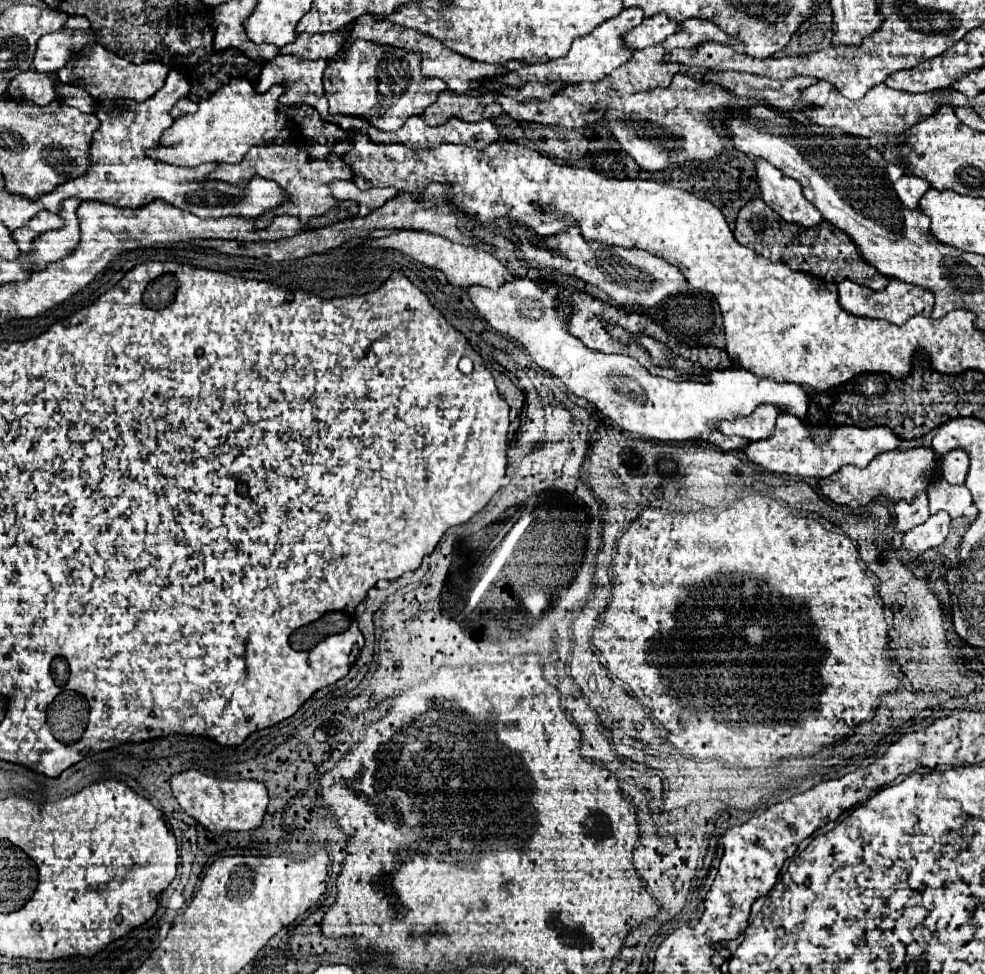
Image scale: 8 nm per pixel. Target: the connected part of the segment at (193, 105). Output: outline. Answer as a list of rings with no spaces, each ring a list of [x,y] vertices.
[[[181,98],[175,106],[173,106],[173,116],[179,118],[179,116],[185,116],[185,114],[193,114],[197,110],[197,102],[189,100],[189,98]]]

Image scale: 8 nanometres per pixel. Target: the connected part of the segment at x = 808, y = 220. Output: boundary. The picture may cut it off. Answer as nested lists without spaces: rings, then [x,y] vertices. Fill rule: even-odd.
[[[757,160],[757,182],[761,198],[771,206],[785,222],[813,228],[821,224],[819,210],[803,196],[803,188],[797,180],[785,176],[779,168],[765,160]]]

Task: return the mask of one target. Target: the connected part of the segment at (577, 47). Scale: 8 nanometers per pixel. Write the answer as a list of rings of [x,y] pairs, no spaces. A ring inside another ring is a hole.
[[[627,8],[621,10],[615,18],[603,22],[601,26],[597,26],[591,34],[577,38],[571,44],[571,50],[567,56],[559,58],[559,60],[549,60],[549,62],[541,62],[541,64],[525,64],[521,70],[517,72],[507,72],[501,76],[501,82],[507,86],[523,86],[527,82],[541,82],[541,84],[557,84],[557,82],[569,82],[569,84],[577,84],[577,82],[585,82],[585,80],[599,80],[605,78],[607,74],[611,74],[613,70],[617,70],[619,66],[623,66],[631,56],[633,56],[633,48],[629,48],[625,44],[625,34],[639,26],[643,20],[643,10],[641,8]]]

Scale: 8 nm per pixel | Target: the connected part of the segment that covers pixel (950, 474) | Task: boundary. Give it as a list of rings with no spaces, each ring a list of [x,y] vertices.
[[[951,450],[941,458],[943,478],[949,484],[963,484],[969,470],[969,456],[963,450]]]

